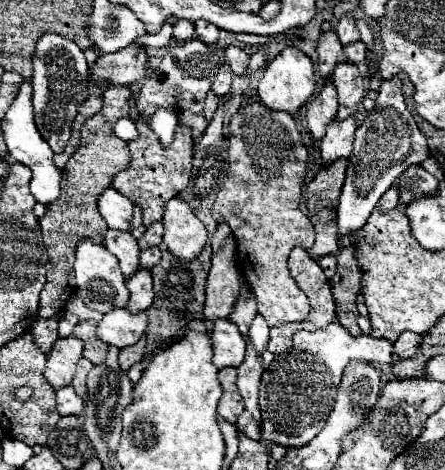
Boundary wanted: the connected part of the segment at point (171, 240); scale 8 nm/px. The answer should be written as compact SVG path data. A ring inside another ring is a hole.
M180 197L164 205L164 245L180 259L196 259L206 243L206 227Z

